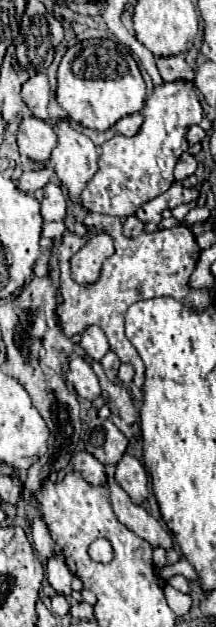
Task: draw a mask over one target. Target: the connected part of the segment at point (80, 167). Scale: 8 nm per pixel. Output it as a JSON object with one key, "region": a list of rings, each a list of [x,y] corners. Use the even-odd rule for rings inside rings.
{"region":[[[67,121],[57,123],[59,143],[51,153],[51,163],[73,203],[81,203],[81,191],[97,173],[97,147],[89,137],[75,131]]]}

